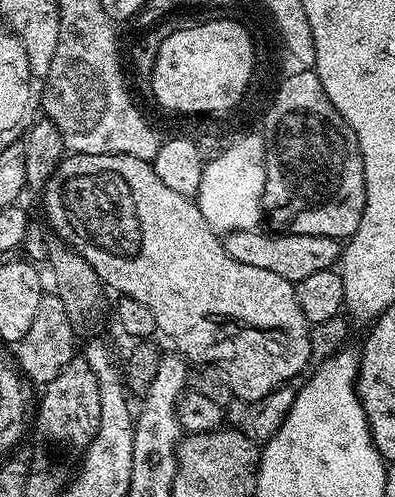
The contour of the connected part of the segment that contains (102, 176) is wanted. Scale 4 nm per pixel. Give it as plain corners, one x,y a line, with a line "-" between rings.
73,154
63,155
61,162
56,166
52,178
48,178
46,187
40,193
42,208
46,211
45,223
50,223
49,231
57,239
65,242
68,247
74,248
89,264
94,267
96,274
101,278
103,285
110,288
118,296
136,298
136,302
148,306
152,314
156,314
156,326
161,335
166,335
175,344
177,351
191,365
213,366
225,376
231,393
240,400
259,400
269,392
275,392
281,384
291,383
295,378
301,377
307,371
306,363
310,360
312,349
310,347
311,324
307,322
304,310
300,310
298,289
288,278
280,278
280,274
272,274
272,270
263,270
256,266
247,266
244,262
236,262
228,250
224,250
222,236
208,226
204,214
200,214
197,203
184,194
176,194
176,190
164,186
156,174
153,163
149,160
132,158
124,154

